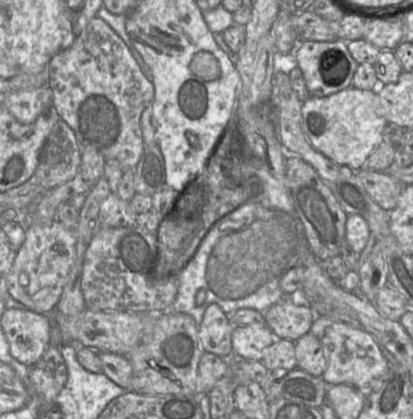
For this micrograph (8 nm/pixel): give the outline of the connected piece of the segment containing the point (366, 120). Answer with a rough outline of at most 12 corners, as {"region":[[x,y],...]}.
{"region":[[376,90],[303,101],[302,130],[331,161],[365,166],[387,120]]}

